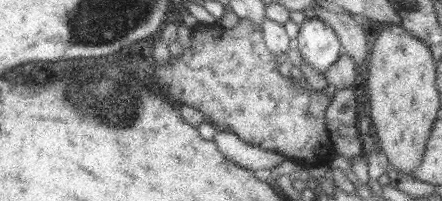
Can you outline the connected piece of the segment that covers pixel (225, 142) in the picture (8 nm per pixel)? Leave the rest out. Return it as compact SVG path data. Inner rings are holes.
M218 129L213 142L227 160L251 172L262 169L271 170L288 159L284 154L268 151L259 145L242 141L233 132Z

